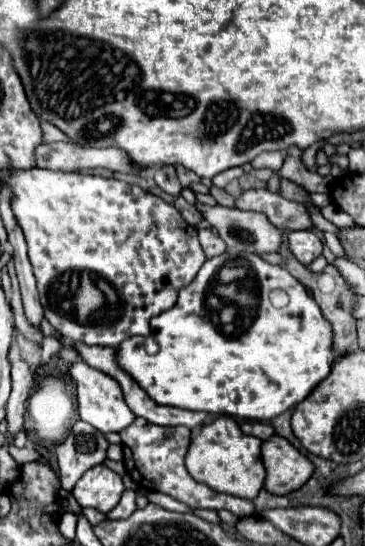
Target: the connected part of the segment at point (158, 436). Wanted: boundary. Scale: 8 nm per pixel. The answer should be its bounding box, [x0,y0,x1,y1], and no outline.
[118,418,256,518]

